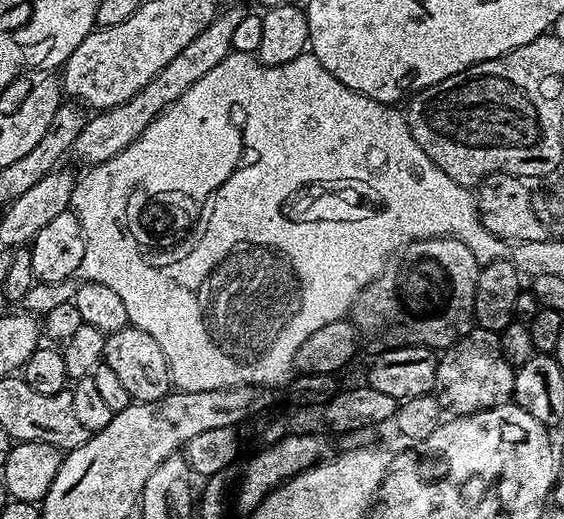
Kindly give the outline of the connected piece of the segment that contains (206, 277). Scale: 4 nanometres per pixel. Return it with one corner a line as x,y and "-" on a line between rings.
235,51
228,53
226,59
222,59
222,63
218,63
218,67
213,67
207,75
202,75
202,79
198,79
198,83
194,83
194,87
190,87
190,91
183,93
170,108
163,109
152,120
150,127
146,127
142,131
142,135
138,139
134,139
123,151
114,155
114,159
110,159
101,165
93,165
85,173
88,174
85,177
81,176
76,182
70,204
71,212
75,213
84,236
84,254
80,263
79,276
85,281
106,283
106,287
111,287
118,294
118,299
122,299
122,303
126,307
129,322
135,325
136,328
146,331
146,335
150,335
150,339
154,339
154,343
158,343
158,347
162,347
162,355
166,355
171,384
177,390
186,393
226,389
237,383
263,385
265,387
287,386
294,376
296,352
300,350
306,338
314,331
318,331
318,327
326,327
326,323
341,320
351,310
353,303
356,302
356,296
360,294
361,290
380,274
388,258
412,241
421,241
424,237
458,237
462,243
466,243
466,247
470,247
470,251
476,256
477,262
487,263
505,256
505,242
501,238
495,237
492,230
487,229
484,225
483,219
480,218
480,208
476,205
473,190
469,186
460,185
454,179
450,179
450,175
446,175
446,171
439,169
430,159
430,155
426,155
426,151
422,151
422,147
418,147
418,143
408,126
407,116
401,110
399,113
396,107
391,104
376,101
373,97
367,97
365,93
354,91
350,87
346,87
346,83
334,79
334,75
330,75
330,71
326,71
326,67
322,67
322,63
310,51
298,55
290,63
282,63
281,65
263,65
259,57
250,53
237,53

